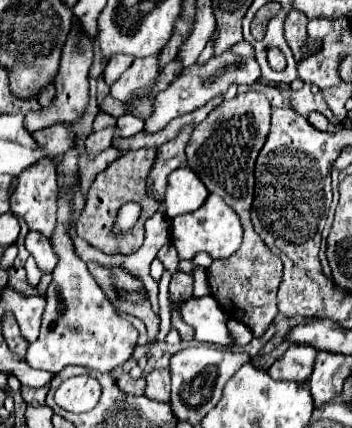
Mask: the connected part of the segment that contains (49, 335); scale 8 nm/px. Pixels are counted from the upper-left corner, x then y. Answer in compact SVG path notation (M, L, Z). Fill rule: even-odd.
M59 193L57 231L53 235L53 249L59 255L59 263L53 269L53 281L47 287L47 309L43 315L41 335L35 343L29 345L25 361L29 367L43 369L53 375L57 375L67 365L83 365L93 371L115 371L131 359L137 341L137 329L115 313L113 305L95 283L87 265L73 253L65 225L69 213L69 199Z

